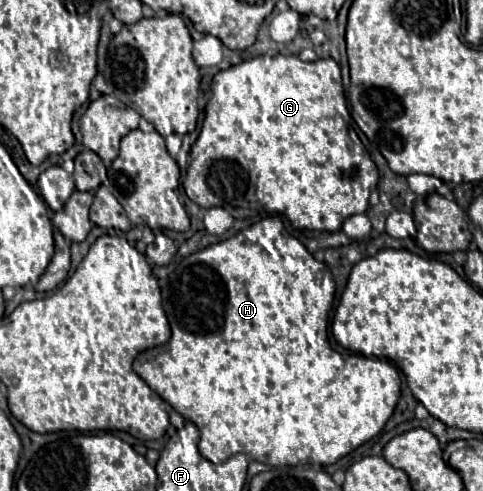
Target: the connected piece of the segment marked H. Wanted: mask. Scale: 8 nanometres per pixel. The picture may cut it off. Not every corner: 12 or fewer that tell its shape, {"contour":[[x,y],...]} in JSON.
{"contour":[[267,216],[177,264],[133,370],[213,464],[335,464],[397,368]]}

